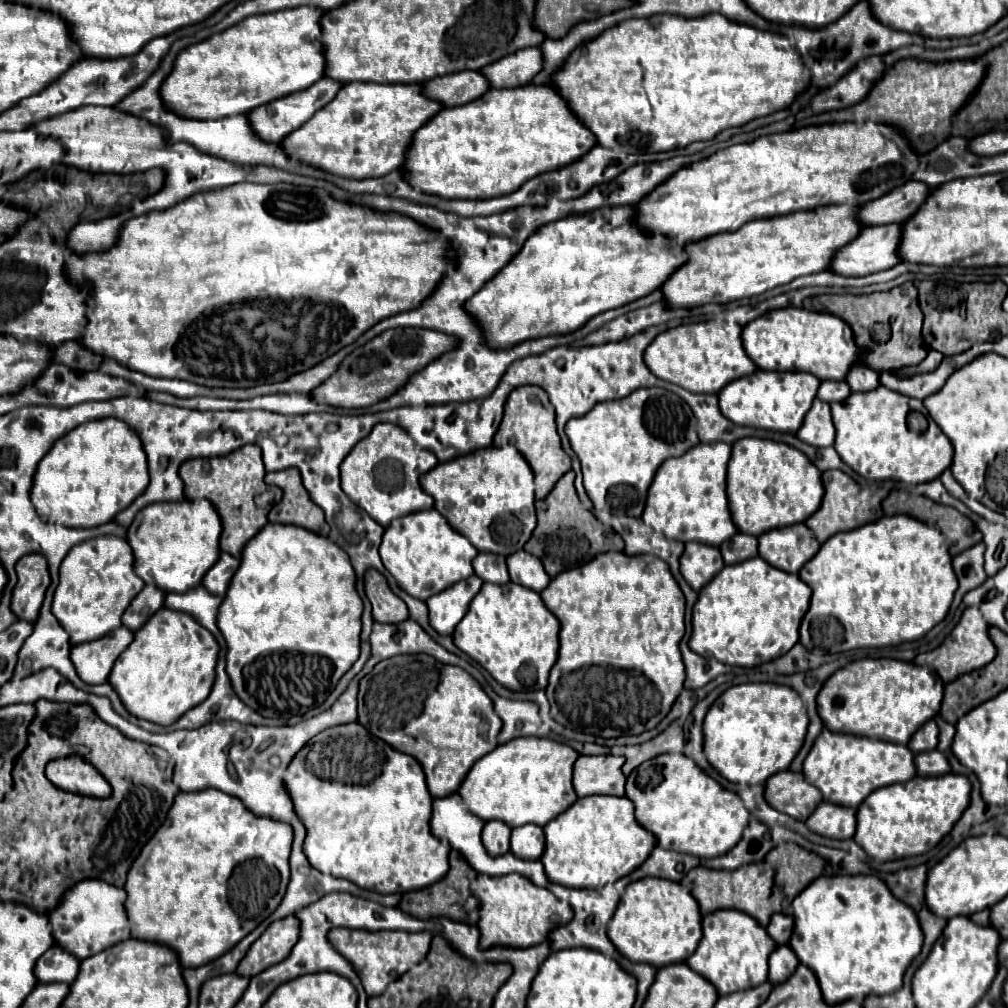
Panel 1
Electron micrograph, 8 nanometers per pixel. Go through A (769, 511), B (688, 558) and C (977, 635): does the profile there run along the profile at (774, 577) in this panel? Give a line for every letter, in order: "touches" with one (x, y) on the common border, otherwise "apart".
A: apart
B: touches (712, 578)
C: apart

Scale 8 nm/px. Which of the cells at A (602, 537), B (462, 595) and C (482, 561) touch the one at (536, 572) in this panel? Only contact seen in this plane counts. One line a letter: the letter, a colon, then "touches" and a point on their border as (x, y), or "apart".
A: touches (540, 561)
B: apart
C: touches (507, 570)

